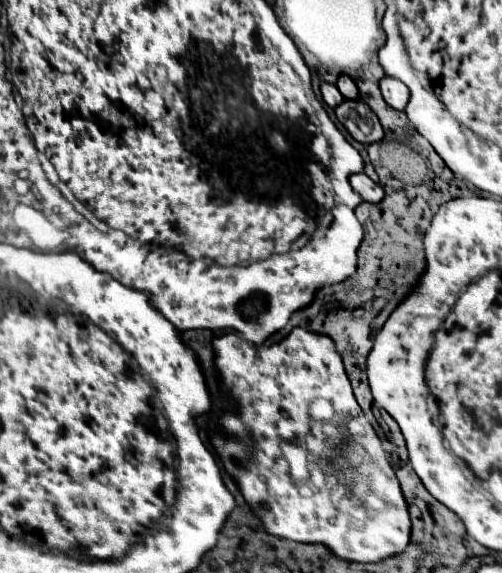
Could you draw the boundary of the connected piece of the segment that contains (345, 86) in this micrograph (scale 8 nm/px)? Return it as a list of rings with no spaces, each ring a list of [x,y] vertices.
[[[342,75],[336,83],[336,87],[340,89],[340,93],[346,97],[346,99],[358,99],[358,87],[356,83],[348,77],[348,75]]]

